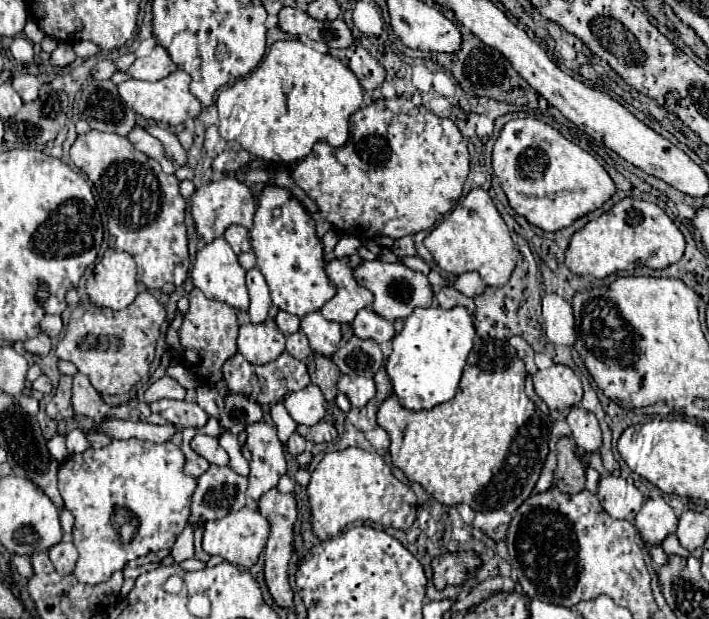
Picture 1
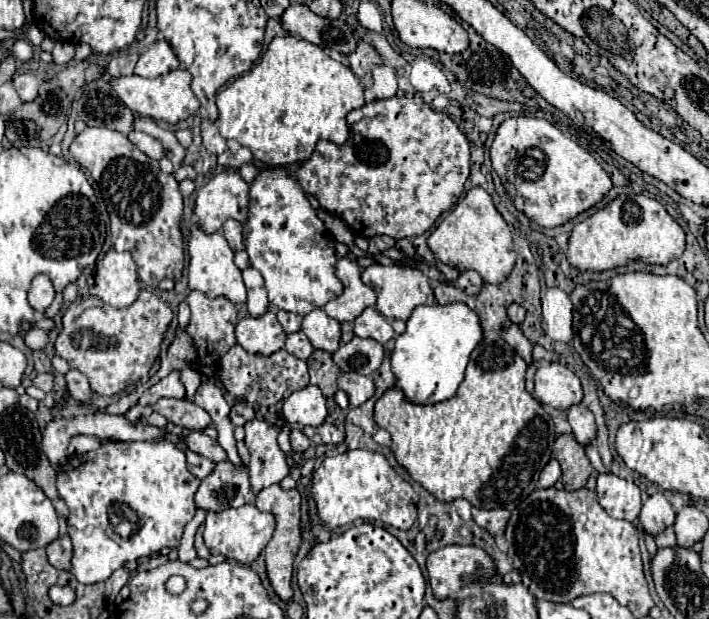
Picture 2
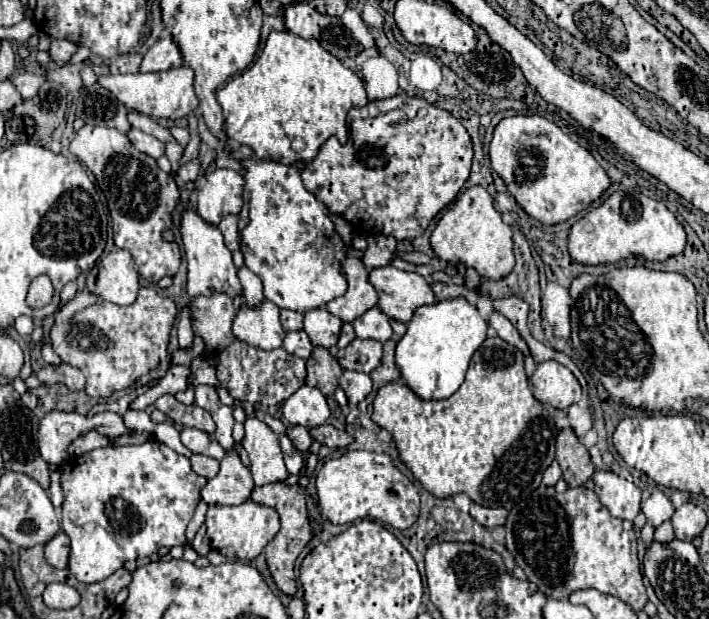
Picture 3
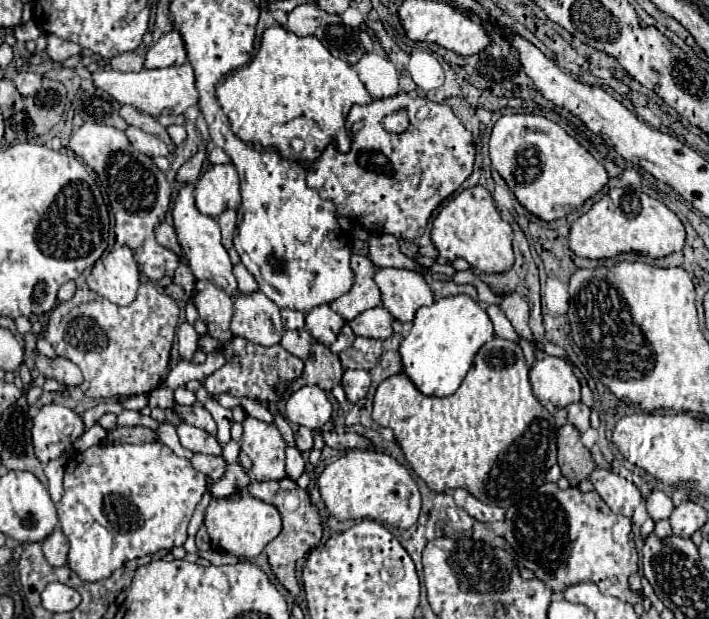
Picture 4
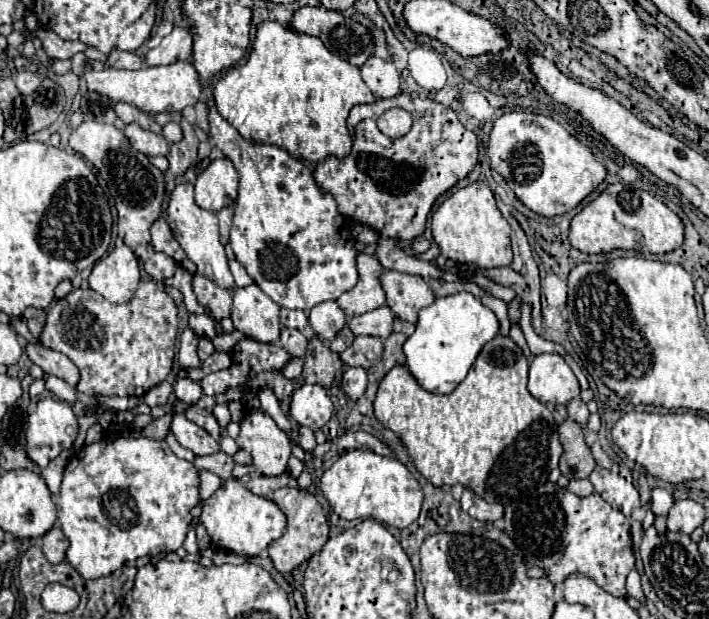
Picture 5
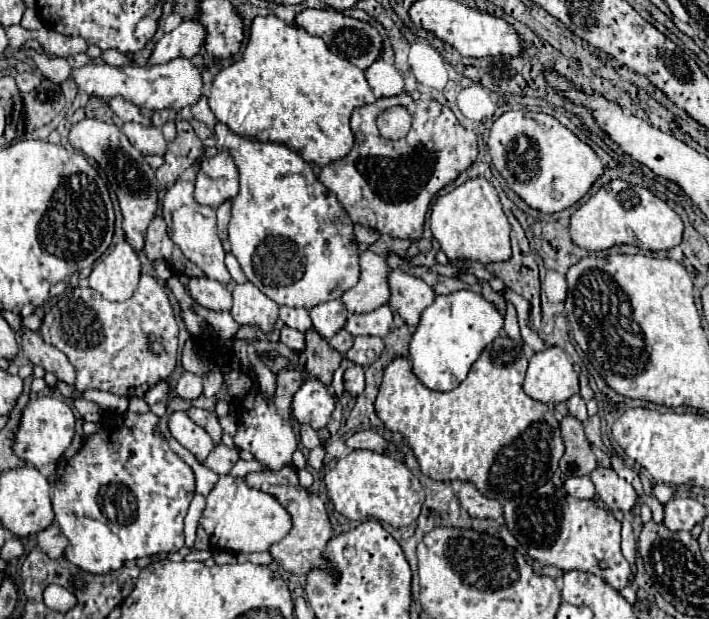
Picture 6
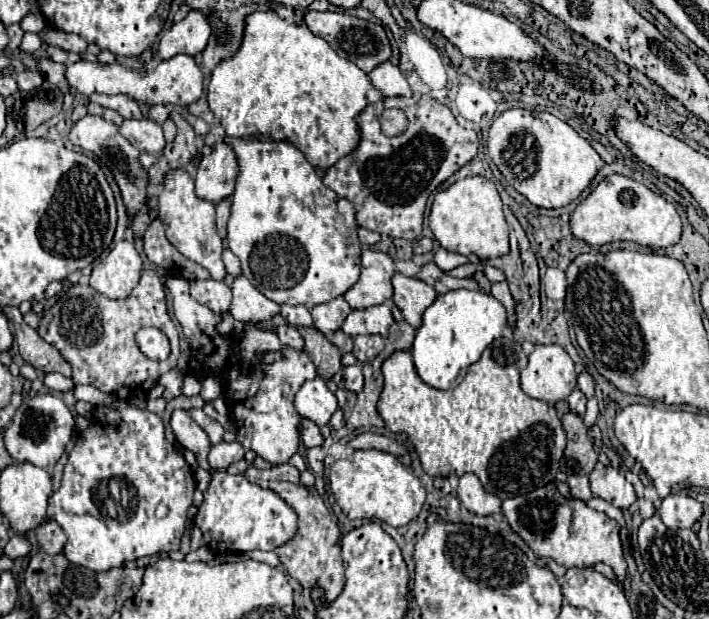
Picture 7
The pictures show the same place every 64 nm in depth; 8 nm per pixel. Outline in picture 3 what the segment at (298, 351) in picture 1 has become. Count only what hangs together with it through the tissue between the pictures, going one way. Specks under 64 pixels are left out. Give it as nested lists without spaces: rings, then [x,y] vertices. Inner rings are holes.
[[[298,330],[298,332],[286,332],[286,338],[282,342],[282,348],[294,356],[300,356],[300,358],[308,358],[310,352],[312,352],[312,342],[308,338],[308,334],[304,330]]]

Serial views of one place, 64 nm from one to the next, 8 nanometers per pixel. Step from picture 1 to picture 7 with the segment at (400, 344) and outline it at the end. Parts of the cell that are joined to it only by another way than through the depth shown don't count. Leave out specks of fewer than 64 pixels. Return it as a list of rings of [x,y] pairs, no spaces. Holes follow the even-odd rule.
[[[450,290],[440,294],[434,304],[424,312],[422,326],[416,330],[416,340],[412,344],[412,358],[418,376],[434,388],[450,390],[466,374],[484,352],[488,344],[502,336],[508,326],[506,308],[482,290]]]

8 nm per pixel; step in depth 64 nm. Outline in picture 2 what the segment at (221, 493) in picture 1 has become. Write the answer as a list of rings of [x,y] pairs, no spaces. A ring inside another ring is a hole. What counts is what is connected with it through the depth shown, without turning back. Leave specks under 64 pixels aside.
[[[224,460],[224,462],[218,462],[212,476],[204,478],[204,482],[200,484],[200,488],[196,492],[196,506],[204,508],[208,512],[220,512],[228,506],[238,508],[238,506],[246,504],[246,496],[250,494],[250,488],[252,488],[250,486],[250,476],[248,476],[246,468],[238,468],[230,460]]]

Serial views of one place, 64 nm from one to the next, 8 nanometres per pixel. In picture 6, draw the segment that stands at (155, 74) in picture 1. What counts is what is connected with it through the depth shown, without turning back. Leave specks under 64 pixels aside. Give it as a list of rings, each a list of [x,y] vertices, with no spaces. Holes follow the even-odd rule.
[[[184,20],[178,28],[164,34],[160,42],[156,44],[150,62],[152,64],[164,64],[176,56],[192,58],[198,54],[206,40],[206,28],[200,24],[200,20]]]

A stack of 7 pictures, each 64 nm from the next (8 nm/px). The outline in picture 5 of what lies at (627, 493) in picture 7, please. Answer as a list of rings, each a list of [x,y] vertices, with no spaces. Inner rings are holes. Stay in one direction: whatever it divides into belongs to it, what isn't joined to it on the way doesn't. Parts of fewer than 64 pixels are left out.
[[[596,468],[590,474],[590,482],[594,486],[594,490],[614,508],[620,510],[624,516],[630,516],[630,512],[634,508],[640,506],[640,498],[638,498],[638,490],[624,480],[620,474],[606,470],[606,468]]]

